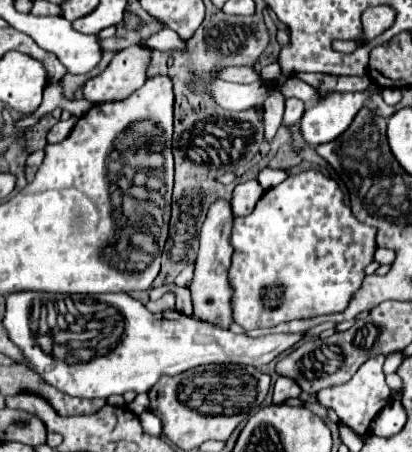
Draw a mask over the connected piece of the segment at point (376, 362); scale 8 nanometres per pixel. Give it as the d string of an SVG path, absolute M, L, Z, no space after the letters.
M379 354L369 358L369 362L365 362L357 374L353 374L353 378L345 384L339 386L327 386L325 390L317 392L317 398L323 406L331 406L335 410L335 414L349 426L353 428L357 434L367 434L369 424L373 422L373 418L379 414L379 410L389 402L391 398L391 390L385 382L385 374L383 374L383 360L386 356Z

